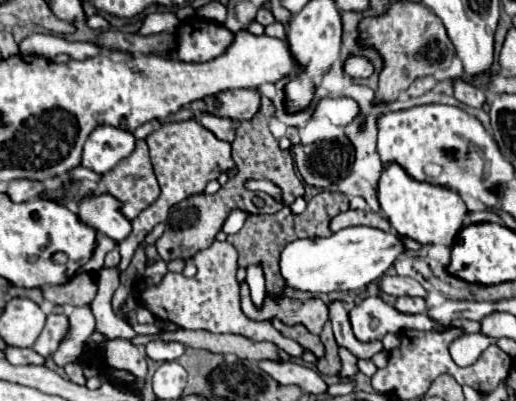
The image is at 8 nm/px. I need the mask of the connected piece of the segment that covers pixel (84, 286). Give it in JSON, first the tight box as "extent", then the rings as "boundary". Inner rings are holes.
{"extent":[43,272,97,306],"boundary":[[[89,272],[77,274],[67,284],[43,288],[45,300],[49,300],[51,304],[59,304],[59,306],[89,304],[95,298],[95,294],[97,294],[97,284],[95,284],[93,274],[89,274]]]}

